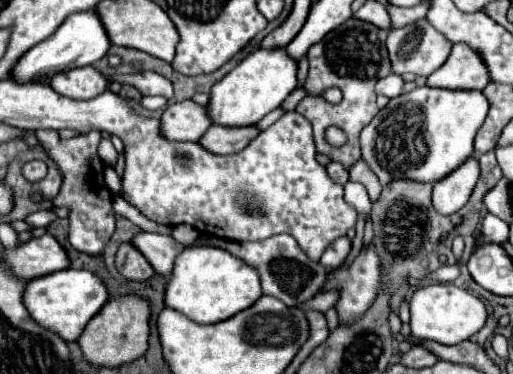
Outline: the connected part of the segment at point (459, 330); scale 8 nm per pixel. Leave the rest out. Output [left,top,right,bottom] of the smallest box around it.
[409,282,487,344]

